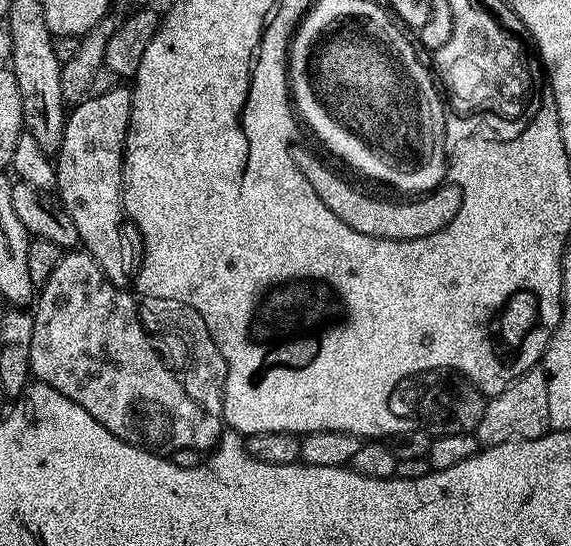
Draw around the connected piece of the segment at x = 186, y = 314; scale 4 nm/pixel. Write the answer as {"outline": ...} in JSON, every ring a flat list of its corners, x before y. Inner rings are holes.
{"outline":[[161,298,147,299,143,303,142,310,143,321,153,335,160,334,163,330,173,330,188,341,188,367,185,368,184,374,182,373,186,396,190,396,190,400,194,400,194,404,201,406,207,414,223,415,224,385,228,375,228,363,225,362,220,349,214,344,210,336,210,328,206,328,206,320,202,320,202,316,198,316,198,312,190,308,190,304,164,301]]}

